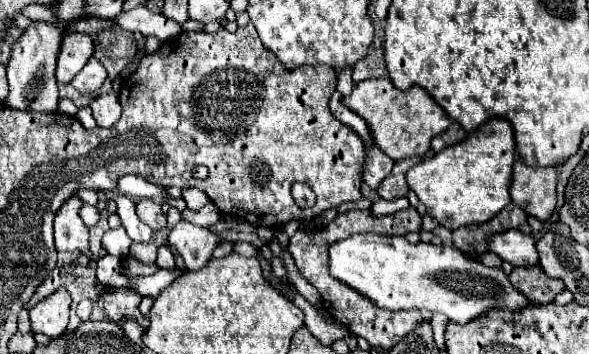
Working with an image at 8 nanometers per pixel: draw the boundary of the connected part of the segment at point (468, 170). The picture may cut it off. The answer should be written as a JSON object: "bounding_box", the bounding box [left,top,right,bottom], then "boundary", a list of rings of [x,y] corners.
{"bounding_box":[408,117,516,229],"boundary":[[[494,117],[482,123],[468,137],[444,151],[436,153],[432,161],[418,163],[408,171],[408,187],[426,205],[426,211],[446,229],[486,223],[500,213],[510,199],[512,165],[516,155],[514,131],[508,119]]]}

